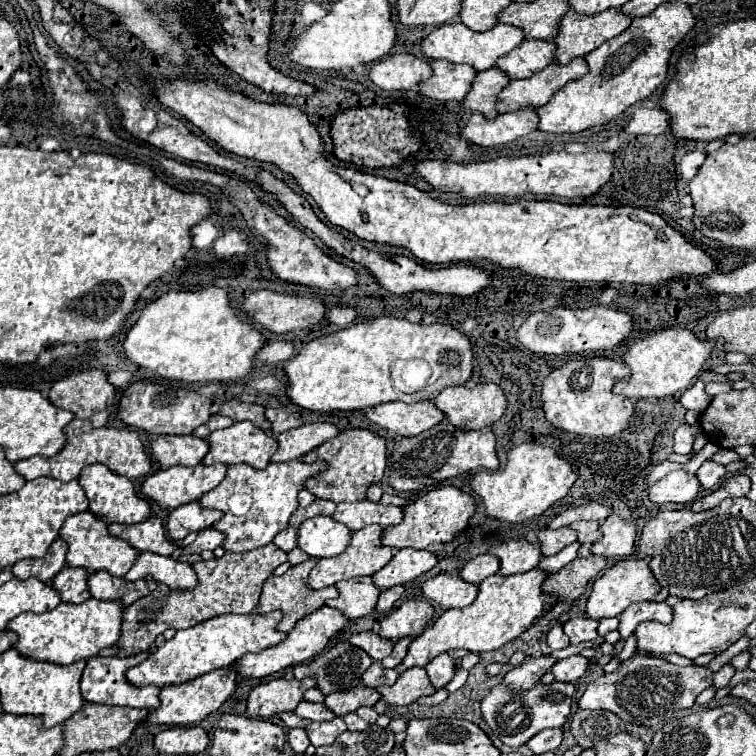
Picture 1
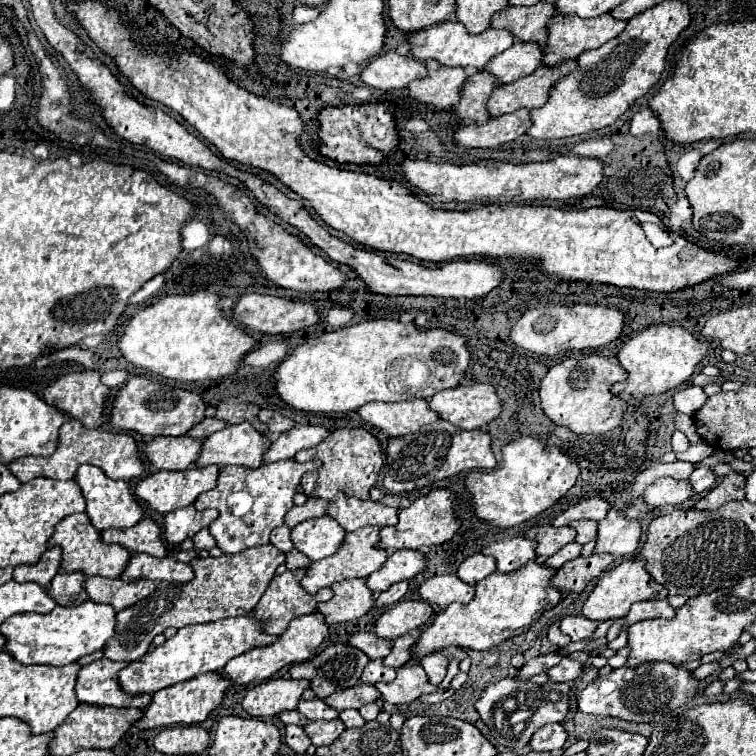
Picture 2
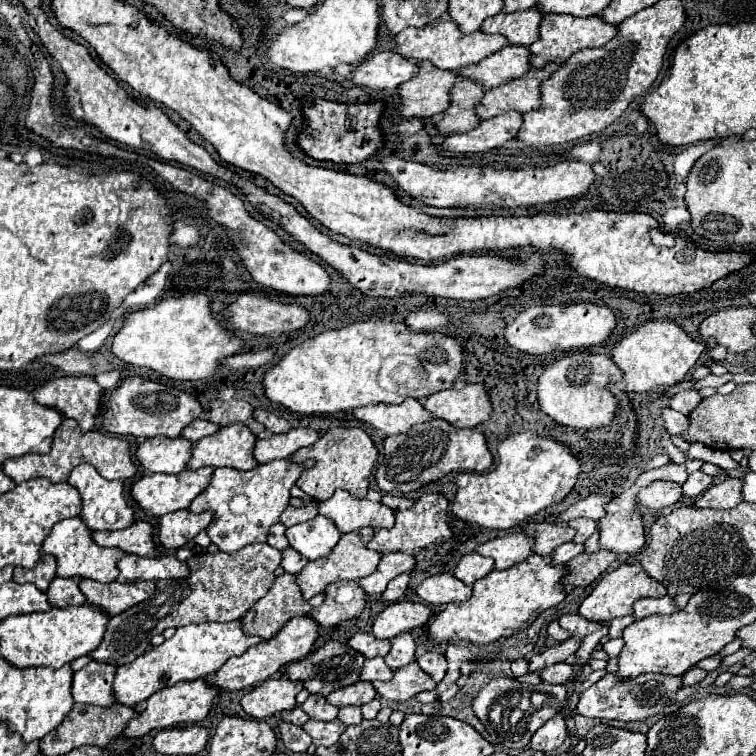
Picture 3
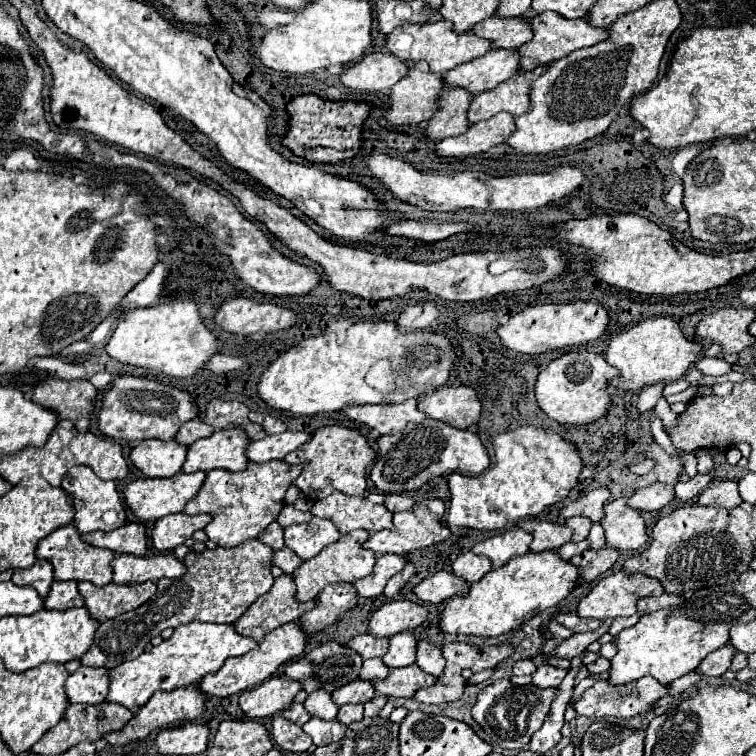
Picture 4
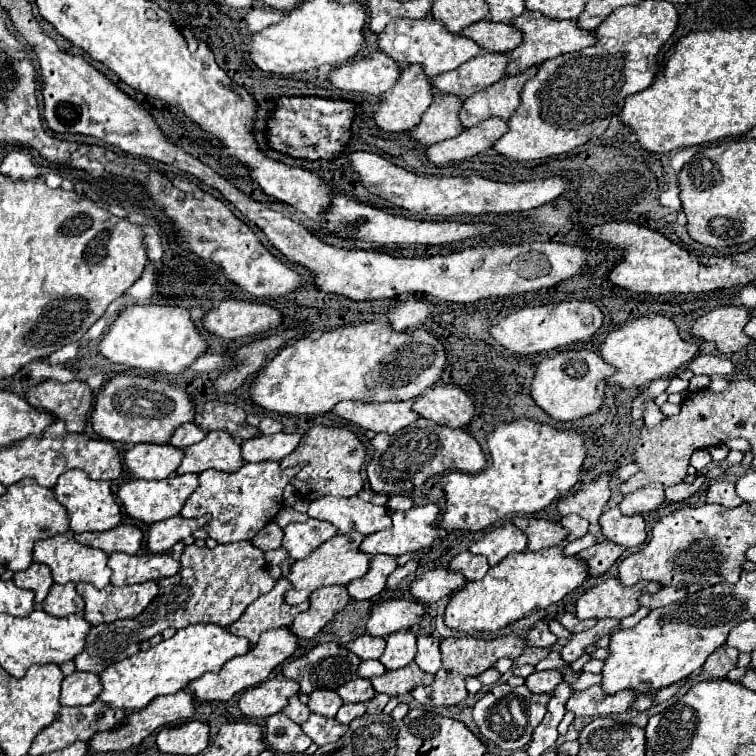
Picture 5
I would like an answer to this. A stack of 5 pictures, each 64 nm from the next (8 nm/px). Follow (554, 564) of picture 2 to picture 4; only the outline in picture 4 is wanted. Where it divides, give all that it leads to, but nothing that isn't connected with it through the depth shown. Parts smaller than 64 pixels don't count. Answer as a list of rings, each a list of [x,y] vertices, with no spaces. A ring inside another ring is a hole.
[[[582,540],[582,542],[578,542],[578,544],[568,542],[568,544],[564,544],[564,546],[558,550],[558,554],[560,554],[562,560],[570,560],[572,556],[580,554],[580,552],[586,550],[586,548],[590,548],[590,542],[588,542],[588,540]]]

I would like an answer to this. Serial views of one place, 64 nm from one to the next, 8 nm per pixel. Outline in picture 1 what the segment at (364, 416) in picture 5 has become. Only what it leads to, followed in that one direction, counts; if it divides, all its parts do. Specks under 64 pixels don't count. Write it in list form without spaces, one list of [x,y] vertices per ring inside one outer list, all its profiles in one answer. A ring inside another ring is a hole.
[[[428,400],[416,404],[386,402],[364,410],[364,414],[370,422],[388,430],[394,438],[416,436],[444,420],[444,414],[440,414],[440,410]]]

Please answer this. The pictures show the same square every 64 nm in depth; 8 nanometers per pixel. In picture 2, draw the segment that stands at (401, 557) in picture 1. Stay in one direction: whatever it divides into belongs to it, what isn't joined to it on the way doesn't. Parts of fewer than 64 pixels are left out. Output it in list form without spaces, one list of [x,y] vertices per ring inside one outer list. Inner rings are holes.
[[[396,550],[388,556],[380,570],[372,572],[366,578],[366,584],[372,592],[384,592],[394,582],[410,580],[412,576],[422,572],[426,568],[426,562],[428,560],[416,550]]]

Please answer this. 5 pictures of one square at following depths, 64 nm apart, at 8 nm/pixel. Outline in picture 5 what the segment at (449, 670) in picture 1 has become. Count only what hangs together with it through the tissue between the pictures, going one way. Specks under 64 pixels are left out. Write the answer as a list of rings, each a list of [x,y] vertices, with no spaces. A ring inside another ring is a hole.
[[[418,636],[418,652],[414,662],[420,666],[420,670],[434,674],[436,670],[440,670],[442,660],[440,660],[440,650],[438,650],[440,640],[438,638],[430,638],[430,636]]]

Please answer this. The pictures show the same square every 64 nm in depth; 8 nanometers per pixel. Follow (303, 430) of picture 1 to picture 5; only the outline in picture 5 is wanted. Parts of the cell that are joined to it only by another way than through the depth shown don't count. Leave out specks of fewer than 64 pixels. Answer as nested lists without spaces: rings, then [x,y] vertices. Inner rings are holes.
[[[272,434],[258,436],[242,442],[242,460],[244,462],[260,462],[260,460],[282,460],[300,444],[300,434]]]

